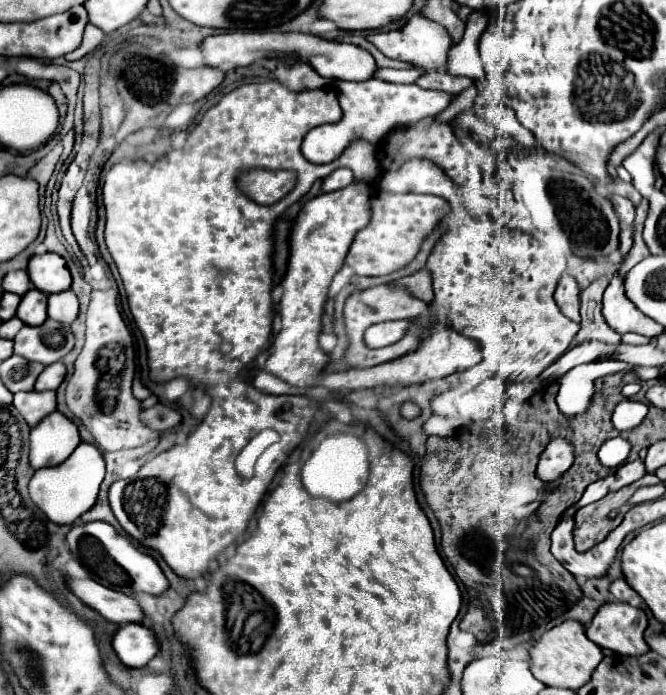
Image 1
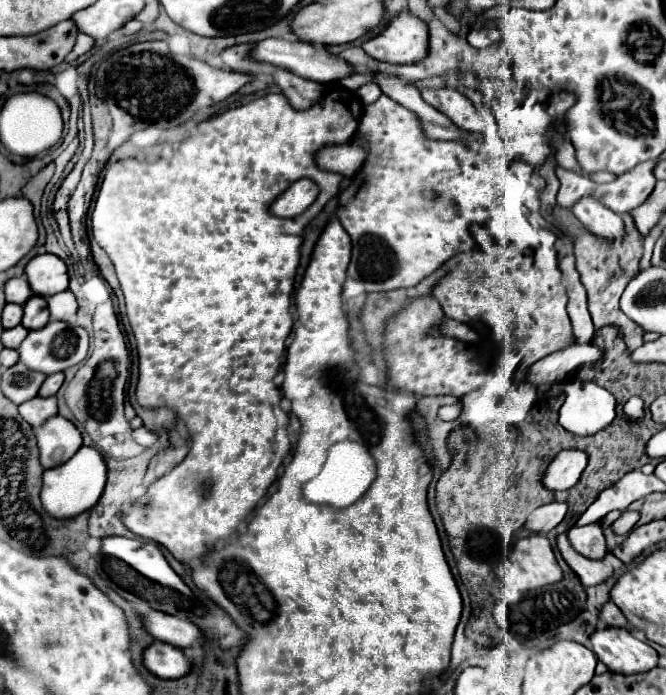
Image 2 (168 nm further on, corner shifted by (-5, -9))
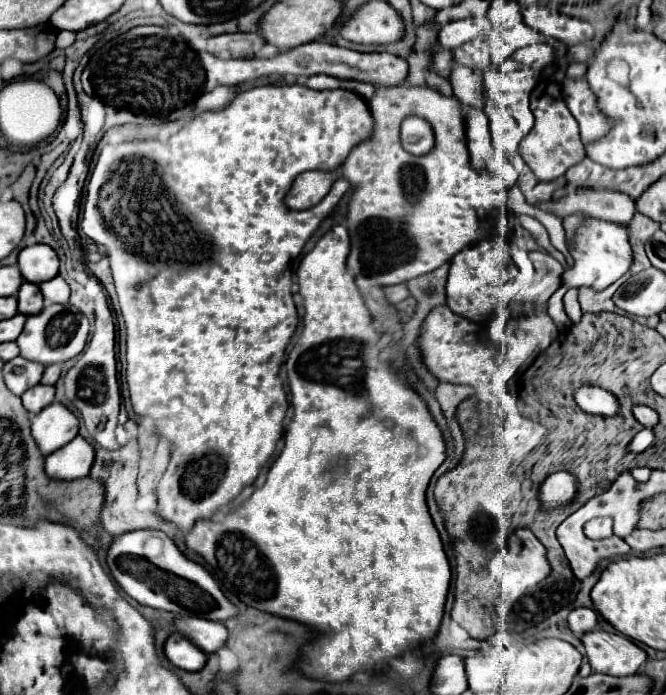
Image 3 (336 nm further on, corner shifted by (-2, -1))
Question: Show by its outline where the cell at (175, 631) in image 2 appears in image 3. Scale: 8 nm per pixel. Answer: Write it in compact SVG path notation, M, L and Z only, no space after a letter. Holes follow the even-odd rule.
M176 616L174 624L180 634L184 634L188 640L192 640L206 654L212 654L218 648L222 648L228 638L228 630L222 622L208 622L206 618Z

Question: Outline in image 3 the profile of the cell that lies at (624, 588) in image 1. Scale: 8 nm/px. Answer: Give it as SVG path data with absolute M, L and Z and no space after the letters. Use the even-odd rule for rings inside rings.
M576 608L570 612L568 616L568 624L570 624L570 630L574 634L584 634L584 632L590 632L598 626L598 612L594 608Z

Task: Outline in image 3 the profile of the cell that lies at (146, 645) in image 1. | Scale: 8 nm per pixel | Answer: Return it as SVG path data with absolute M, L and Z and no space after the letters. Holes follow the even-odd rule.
M170 634L166 644L164 644L164 654L166 658L182 670L188 672L196 672L204 666L206 662L206 654L202 650L198 650L196 646L192 646L192 642L188 642L188 638L184 638L182 634Z

